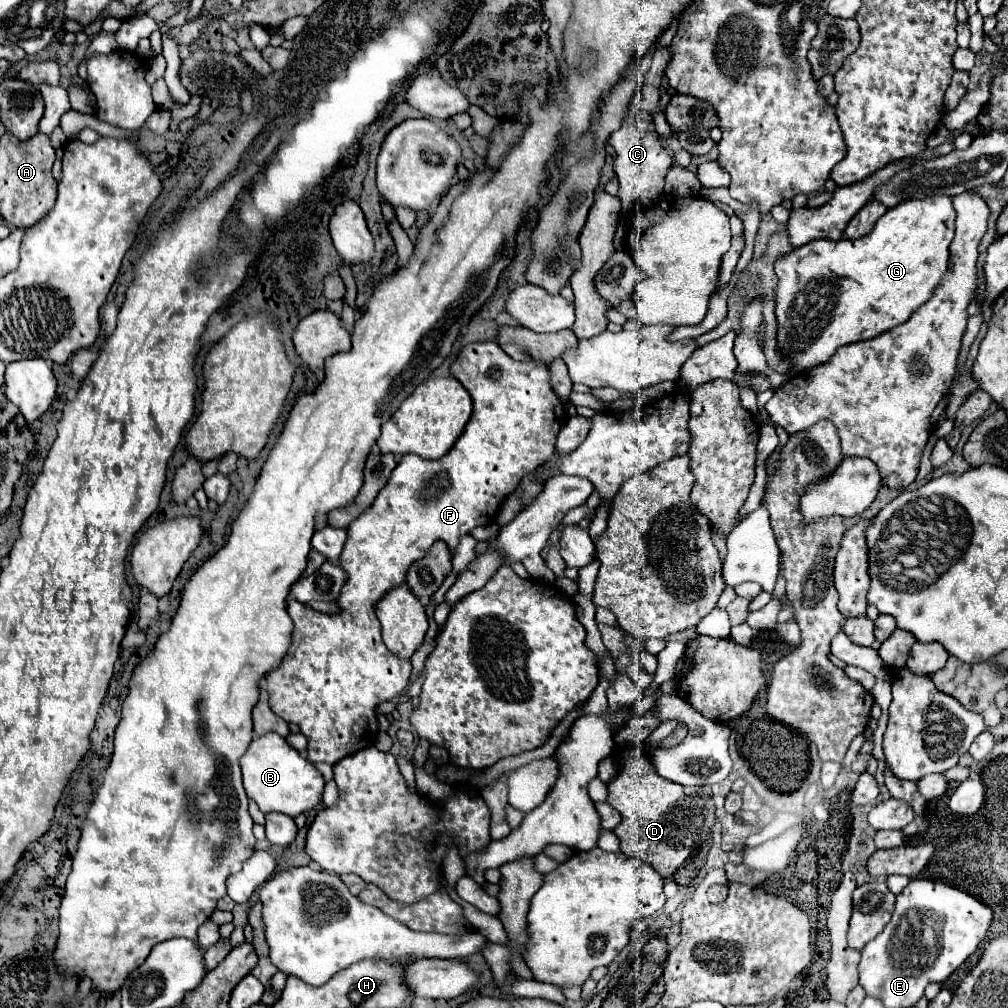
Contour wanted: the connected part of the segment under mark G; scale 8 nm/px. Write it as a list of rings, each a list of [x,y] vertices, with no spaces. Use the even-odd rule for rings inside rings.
[[[927,196],[923,200],[911,198],[911,200],[903,200],[903,204],[897,204],[895,210],[887,210],[883,218],[877,220],[875,228],[871,230],[871,234],[857,238],[857,240],[813,240],[811,244],[805,244],[803,248],[795,248],[789,254],[783,254],[775,260],[775,274],[779,276],[779,286],[777,286],[777,320],[779,320],[779,330],[777,330],[777,340],[779,340],[779,348],[781,352],[787,356],[787,360],[791,360],[791,366],[801,370],[813,368],[815,364],[821,364],[823,360],[829,360],[833,356],[833,352],[843,346],[843,344],[851,344],[851,342],[859,342],[859,340],[871,340],[903,322],[907,322],[911,318],[911,314],[923,306],[935,292],[935,288],[941,284],[941,278],[945,276],[947,268],[949,268],[949,244],[953,240],[953,230],[955,230],[955,208],[949,196]]]

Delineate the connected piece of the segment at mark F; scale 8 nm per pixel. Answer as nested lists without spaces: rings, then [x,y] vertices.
[[[497,342],[467,344],[467,346],[461,350],[461,354],[455,358],[455,362],[451,364],[451,376],[455,376],[455,378],[467,388],[467,392],[471,394],[471,398],[473,398],[473,416],[471,416],[471,420],[467,422],[465,432],[459,436],[459,440],[455,442],[455,446],[453,446],[443,458],[439,458],[439,460],[425,460],[425,458],[421,458],[421,456],[417,456],[417,454],[405,454],[405,456],[401,458],[401,464],[397,464],[397,468],[393,470],[393,474],[391,474],[391,478],[389,478],[389,482],[387,482],[387,486],[385,486],[385,488],[379,492],[379,496],[375,498],[373,506],[371,506],[367,512],[363,512],[363,516],[359,516],[355,522],[351,522],[351,526],[347,528],[347,542],[345,542],[345,548],[343,548],[345,552],[341,552],[339,562],[337,562],[337,564],[347,572],[347,576],[349,576],[347,582],[345,582],[345,586],[343,586],[343,590],[341,590],[341,596],[339,596],[339,600],[337,600],[341,612],[339,612],[337,616],[329,616],[329,614],[315,612],[313,608],[307,608],[307,606],[299,604],[299,602],[293,600],[293,598],[287,600],[287,612],[289,612],[289,616],[291,616],[291,620],[293,620],[293,626],[295,626],[295,628],[293,628],[293,640],[291,640],[291,646],[289,646],[287,654],[283,656],[281,664],[279,664],[277,668],[273,668],[273,670],[265,676],[265,682],[267,682],[267,692],[269,692],[269,706],[271,706],[271,710],[273,710],[277,716],[281,716],[285,722],[297,724],[299,730],[307,736],[307,740],[309,740],[309,756],[307,756],[307,758],[309,758],[311,762],[329,762],[329,764],[337,764],[341,758],[345,758],[345,756],[349,756],[349,754],[353,754],[353,752],[357,752],[357,750],[361,750],[361,748],[371,746],[371,744],[375,742],[377,732],[379,732],[377,716],[375,716],[375,706],[377,706],[379,702],[393,700],[393,698],[401,696],[403,690],[405,690],[405,686],[407,686],[407,680],[409,680],[409,674],[411,674],[411,660],[403,660],[403,658],[395,656],[395,654],[383,644],[383,640],[381,640],[381,626],[379,626],[379,620],[377,620],[377,616],[375,616],[375,604],[377,604],[377,600],[379,600],[387,590],[391,590],[393,586],[399,586],[399,584],[405,582],[405,574],[407,574],[409,566],[411,566],[415,560],[423,558],[423,556],[427,554],[427,548],[429,548],[435,540],[439,540],[439,538],[445,540],[447,546],[449,546],[449,550],[453,552],[461,536],[469,534],[475,526],[483,526],[483,524],[493,522],[495,516],[497,516],[497,512],[499,512],[499,508],[501,508],[501,504],[503,504],[503,500],[517,488],[517,484],[521,482],[521,478],[523,478],[525,474],[533,472],[537,466],[541,466],[541,464],[553,454],[553,450],[555,450],[555,438],[557,438],[559,430],[563,428],[563,424],[569,420],[569,416],[567,416],[567,412],[565,412],[565,408],[563,408],[563,402],[559,400],[559,396],[555,394],[555,390],[553,390],[553,386],[551,386],[551,370],[549,370],[549,364],[539,362],[539,360],[517,362],[517,360],[513,360],[511,356],[507,356],[503,350],[499,350],[499,344],[497,344]]]

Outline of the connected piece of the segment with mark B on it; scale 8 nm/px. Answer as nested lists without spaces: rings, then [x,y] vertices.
[[[269,732],[259,738],[253,738],[247,752],[239,760],[243,772],[243,786],[251,800],[257,802],[263,814],[267,812],[283,812],[291,818],[315,808],[321,800],[325,780],[321,772],[303,758],[293,746],[285,742],[283,736]]]

